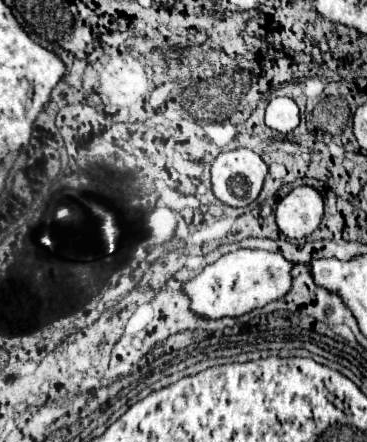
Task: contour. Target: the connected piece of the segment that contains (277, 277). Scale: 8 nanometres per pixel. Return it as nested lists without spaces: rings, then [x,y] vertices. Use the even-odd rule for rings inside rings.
[[[236,250],[230,254],[220,256],[214,264],[206,266],[196,278],[192,278],[190,282],[184,284],[184,292],[190,296],[192,300],[192,310],[196,314],[208,316],[208,318],[224,318],[224,316],[240,316],[246,314],[254,308],[264,308],[268,302],[278,300],[280,296],[284,296],[290,286],[292,286],[292,262],[284,260],[284,256],[280,256],[280,252],[266,252],[266,250]]]

